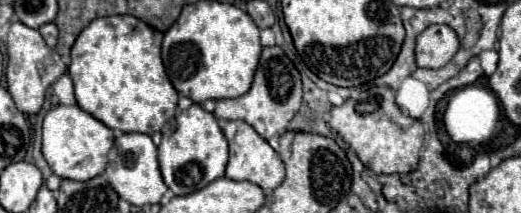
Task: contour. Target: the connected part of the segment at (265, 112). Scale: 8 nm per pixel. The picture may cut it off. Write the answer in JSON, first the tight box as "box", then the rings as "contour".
{"box":[213,46,301,140],"contour":[[[271,46],[271,48],[263,48],[251,90],[239,98],[219,100],[213,114],[215,118],[243,120],[249,126],[253,126],[261,138],[269,140],[287,130],[299,106],[301,106],[301,76],[293,66],[293,62],[285,56],[285,52],[279,46]]]}

